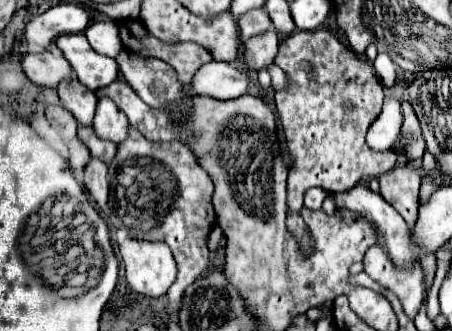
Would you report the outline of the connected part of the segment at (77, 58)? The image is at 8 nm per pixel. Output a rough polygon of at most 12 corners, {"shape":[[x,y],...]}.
{"shape":[[85,34],[57,38],[79,82],[89,90],[117,78],[117,62],[97,54]]}

